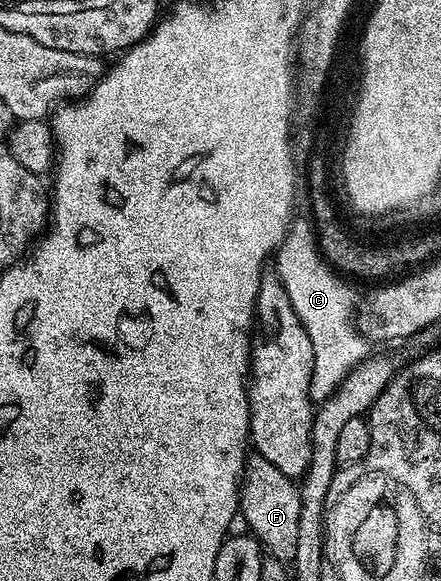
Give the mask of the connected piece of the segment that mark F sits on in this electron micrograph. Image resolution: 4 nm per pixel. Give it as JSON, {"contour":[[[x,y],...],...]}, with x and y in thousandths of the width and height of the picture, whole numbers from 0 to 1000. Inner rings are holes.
{"contour":[[[578,781],[560,788],[558,811],[549,818],[544,847],[544,886],[558,892],[565,919],[574,921],[619,960],[642,966],[664,964],[671,952],[678,916],[683,849],[678,833],[655,824],[617,793]]]}

